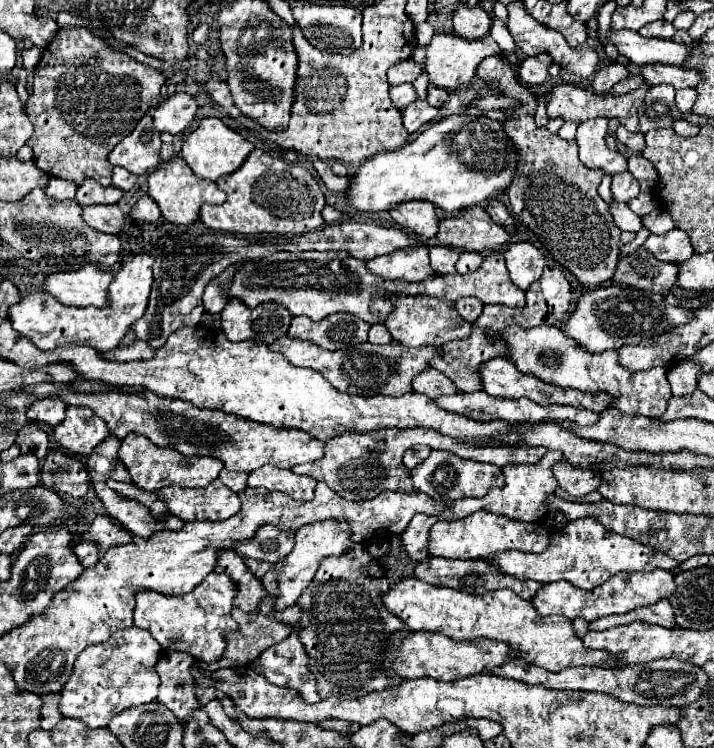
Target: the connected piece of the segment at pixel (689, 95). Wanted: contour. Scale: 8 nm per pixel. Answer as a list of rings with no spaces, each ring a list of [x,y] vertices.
[[[695,88],[677,90],[677,106],[679,106],[679,110],[685,112],[685,114],[689,114],[695,98],[697,98],[697,90],[695,90]]]

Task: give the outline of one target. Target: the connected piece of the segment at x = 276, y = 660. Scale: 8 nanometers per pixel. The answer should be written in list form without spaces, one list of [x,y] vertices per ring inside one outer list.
[[[297,632],[291,634],[291,638],[267,648],[257,660],[251,662],[251,668],[265,676],[271,684],[295,688],[305,700],[317,698],[317,682],[309,670],[309,658]]]

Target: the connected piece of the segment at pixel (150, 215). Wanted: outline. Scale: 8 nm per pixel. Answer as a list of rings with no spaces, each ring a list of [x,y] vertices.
[[[145,194],[135,202],[135,206],[131,208],[129,216],[133,220],[139,220],[139,222],[157,222],[161,212],[159,212],[159,206]]]

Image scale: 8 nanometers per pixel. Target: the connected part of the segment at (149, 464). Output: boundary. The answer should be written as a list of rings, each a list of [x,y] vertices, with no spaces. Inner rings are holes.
[[[127,434],[121,440],[121,448],[119,448],[119,458],[123,460],[125,468],[129,470],[133,482],[143,488],[143,490],[159,490],[163,486],[183,486],[183,488],[203,488],[209,482],[213,482],[219,474],[219,470],[223,468],[223,462],[219,462],[217,458],[211,456],[183,456],[179,454],[175,448],[161,448],[155,446],[153,442],[149,442],[145,436],[139,434]]]

